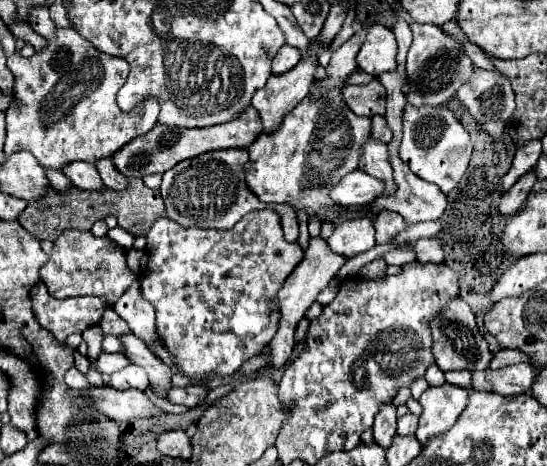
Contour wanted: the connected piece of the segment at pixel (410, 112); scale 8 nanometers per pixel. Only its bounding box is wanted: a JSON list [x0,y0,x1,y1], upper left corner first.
[398,104,472,194]

